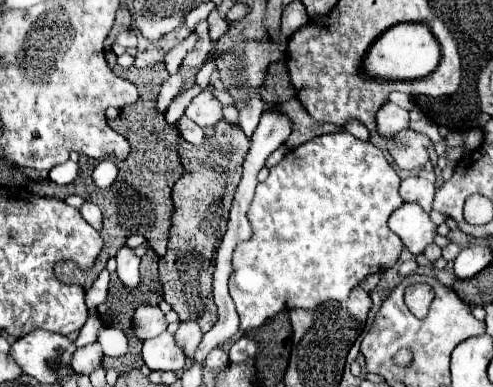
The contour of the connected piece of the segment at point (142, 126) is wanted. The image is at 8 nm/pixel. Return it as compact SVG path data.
M109 50L105 54L111 70L117 76L127 78L129 82L133 82L135 86L139 86L139 102L125 106L119 112L119 118L115 122L111 122L109 126L119 132L121 136L127 138L127 142L131 144L131 154L127 160L117 162L119 168L119 176L113 182L113 186L109 190L99 190L93 180L91 180L91 172L95 168L95 160L91 158L81 158L81 172L75 178L75 182L67 184L67 186L59 186L49 179L35 180L35 182L27 182L27 190L35 196L53 196L59 200L65 200L69 194L79 194L81 198L97 204L103 212L103 228L101 238L103 238L103 248L93 264L93 268L89 272L77 272L77 266L71 262L61 262L55 268L55 274L61 282L75 282L79 286L83 286L85 290L91 288L91 284L95 282L95 278L99 276L99 272L105 268L105 262L115 256L115 252L125 244L125 240L131 234L141 234L147 238L149 246L163 256L165 254L165 246L167 246L167 238L169 238L169 228L171 228L171 210L173 210L173 202L171 202L171 188L175 184L175 180L179 180L183 176L183 166L179 162L179 154L177 154L177 140L179 134L175 130L175 126L167 126L165 116L159 118L159 114L155 114L155 96L159 92L159 86L163 80L169 78L167 70L163 64L157 64L153 68L145 68L139 70L135 66L131 68L121 68L115 62L115 54Z

